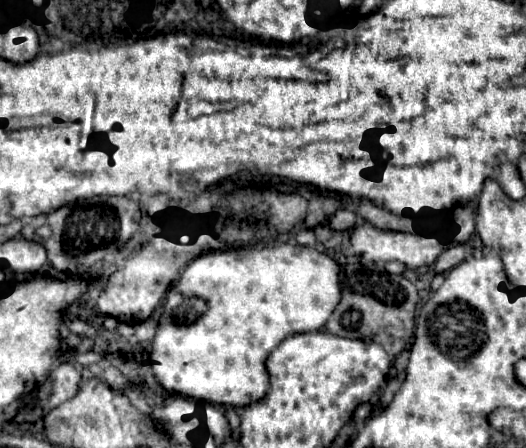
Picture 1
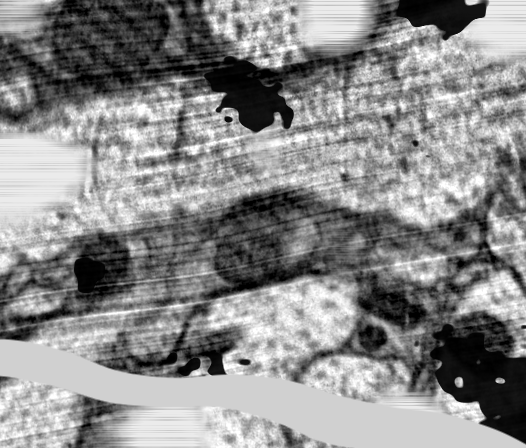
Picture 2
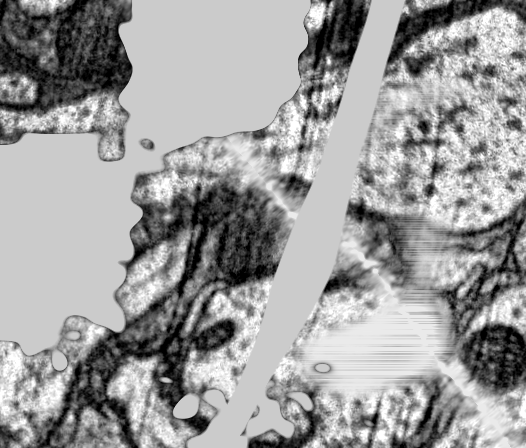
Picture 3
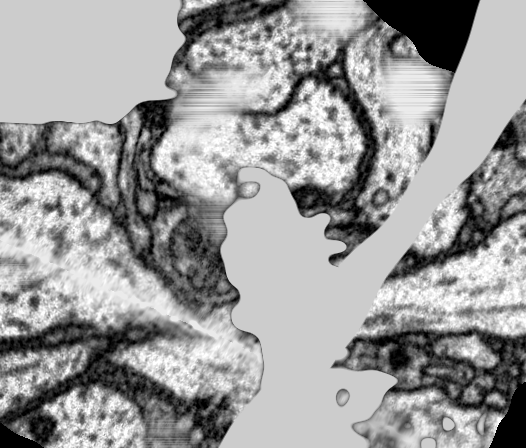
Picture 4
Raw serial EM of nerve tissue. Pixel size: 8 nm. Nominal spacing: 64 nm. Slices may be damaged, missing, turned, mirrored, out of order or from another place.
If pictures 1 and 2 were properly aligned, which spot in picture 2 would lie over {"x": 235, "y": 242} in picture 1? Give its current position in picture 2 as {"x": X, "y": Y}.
{"x": 246, "y": 279}

